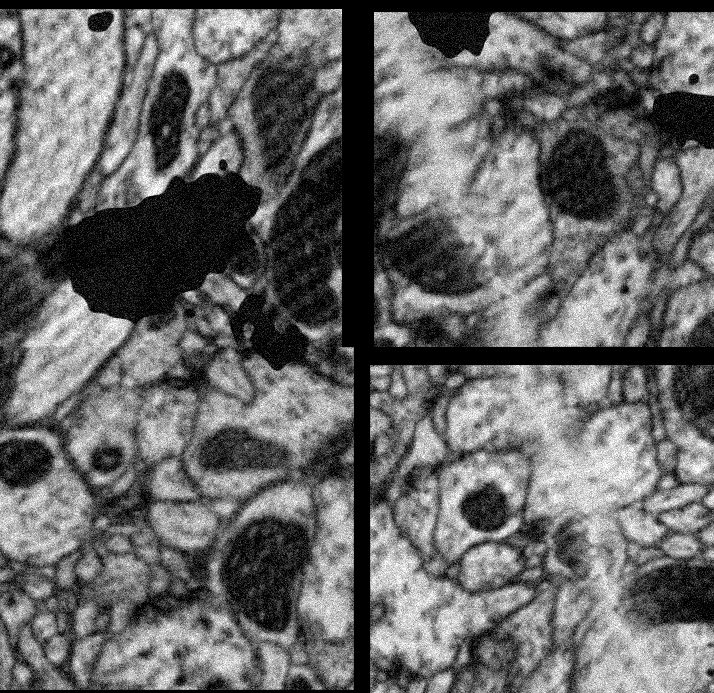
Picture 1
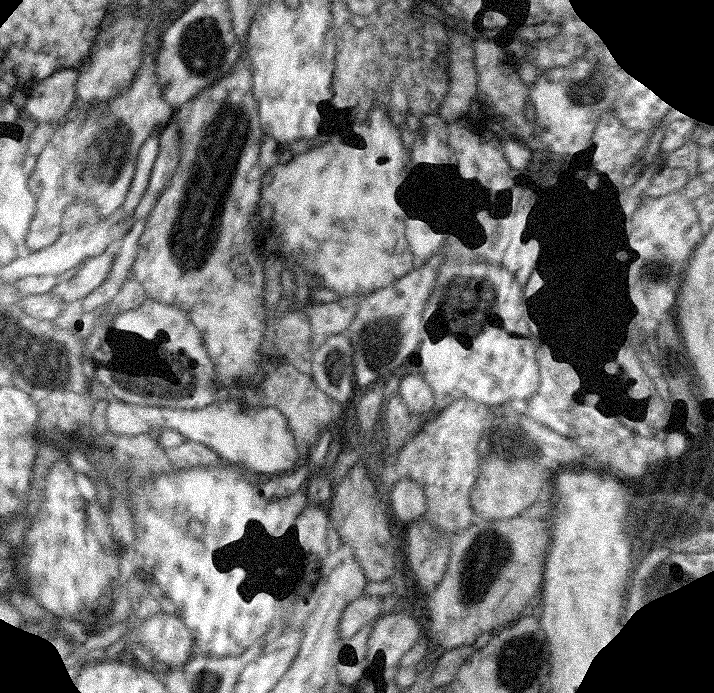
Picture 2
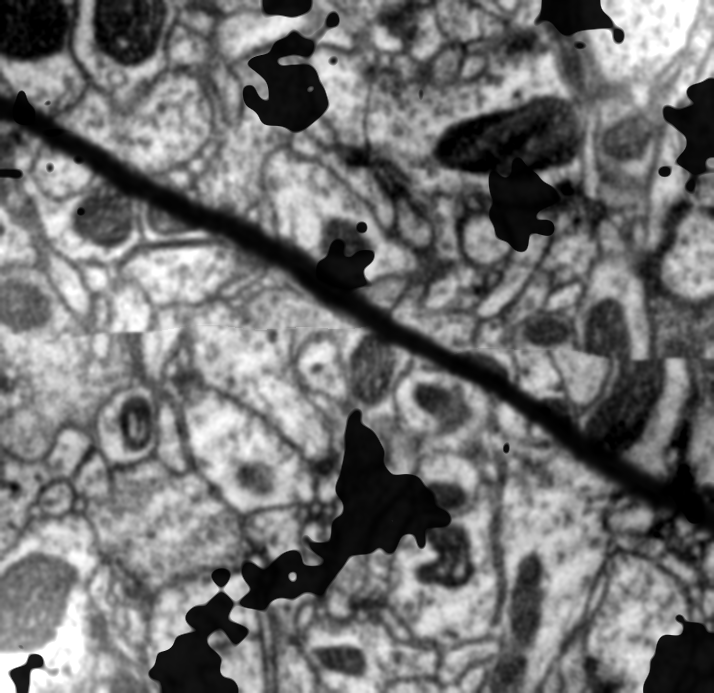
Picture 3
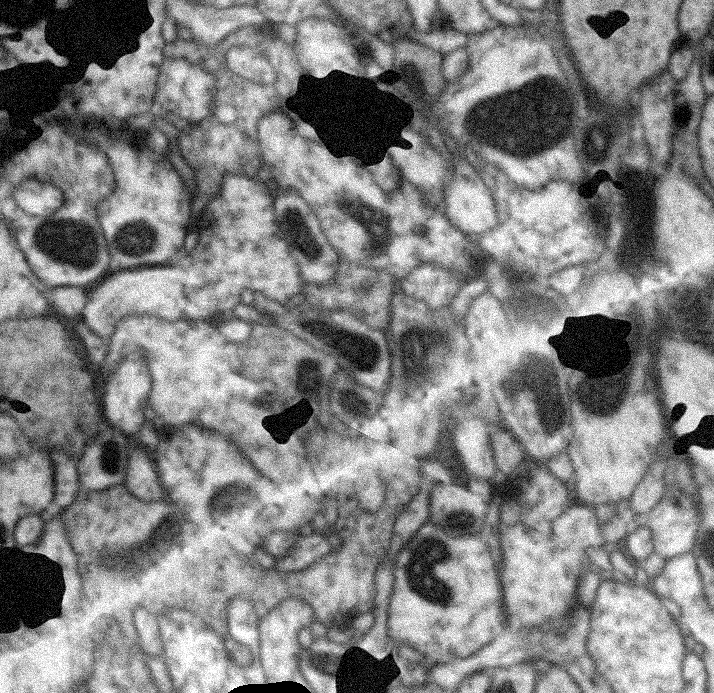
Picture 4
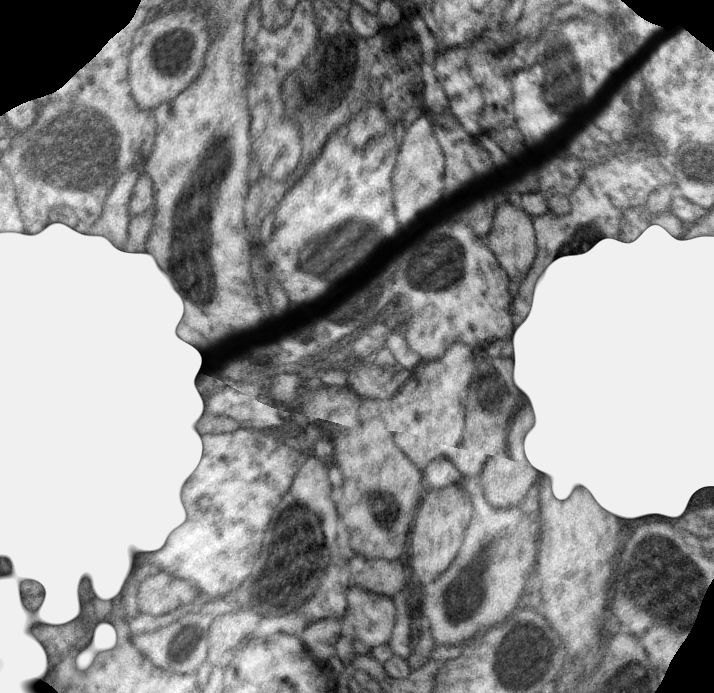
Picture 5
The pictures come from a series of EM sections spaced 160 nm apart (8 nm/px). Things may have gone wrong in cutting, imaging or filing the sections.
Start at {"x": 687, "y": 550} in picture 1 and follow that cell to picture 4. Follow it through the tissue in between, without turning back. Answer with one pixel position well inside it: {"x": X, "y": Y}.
{"x": 143, "y": 482}

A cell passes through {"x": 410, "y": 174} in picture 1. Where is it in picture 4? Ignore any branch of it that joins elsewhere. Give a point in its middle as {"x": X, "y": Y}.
{"x": 317, "y": 261}

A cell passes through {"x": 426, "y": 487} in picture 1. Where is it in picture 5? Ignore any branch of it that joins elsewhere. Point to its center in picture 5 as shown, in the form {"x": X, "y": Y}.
{"x": 208, "y": 422}

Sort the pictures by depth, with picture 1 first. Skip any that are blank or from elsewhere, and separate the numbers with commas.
1, 5, 2, 4, 3

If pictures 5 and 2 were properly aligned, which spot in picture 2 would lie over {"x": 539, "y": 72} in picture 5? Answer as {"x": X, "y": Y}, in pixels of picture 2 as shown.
{"x": 575, "y": 60}

